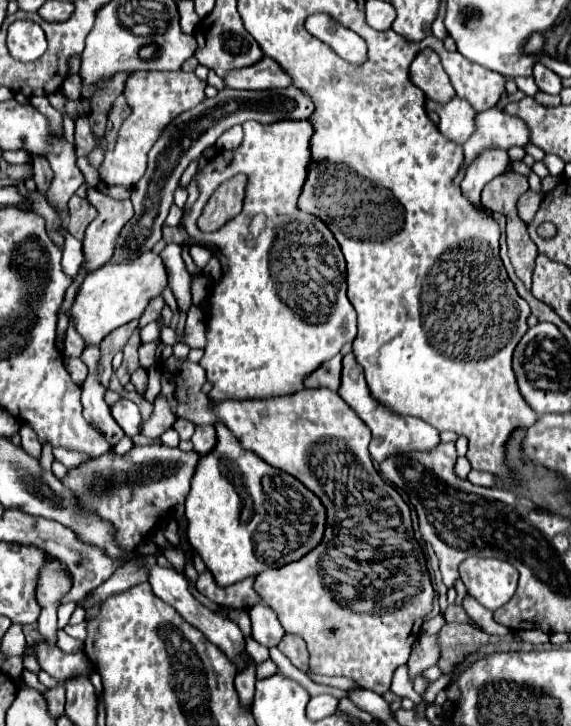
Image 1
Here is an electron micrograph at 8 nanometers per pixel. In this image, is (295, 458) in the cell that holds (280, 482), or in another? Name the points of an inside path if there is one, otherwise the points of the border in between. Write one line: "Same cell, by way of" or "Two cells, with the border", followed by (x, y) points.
Two cells, with the border (252, 453), (256, 454), (268, 465), (293, 475), (318, 497)

